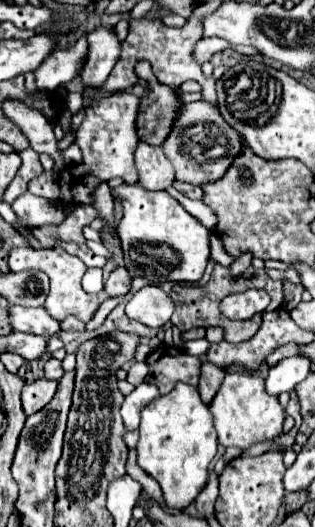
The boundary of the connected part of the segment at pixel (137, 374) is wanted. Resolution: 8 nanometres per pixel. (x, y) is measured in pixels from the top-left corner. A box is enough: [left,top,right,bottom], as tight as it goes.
[127,362,149,386]

